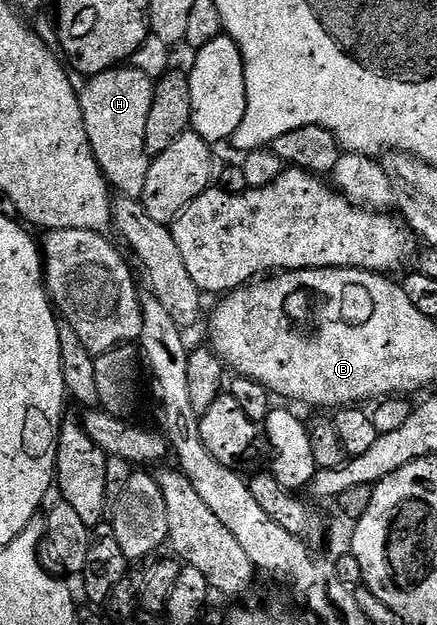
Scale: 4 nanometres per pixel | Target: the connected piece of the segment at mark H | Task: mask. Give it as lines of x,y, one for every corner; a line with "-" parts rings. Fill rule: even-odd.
133,66
107,68
79,89
84,129
104,179
121,197
144,195
150,157
146,150
146,118
152,105
154,80

